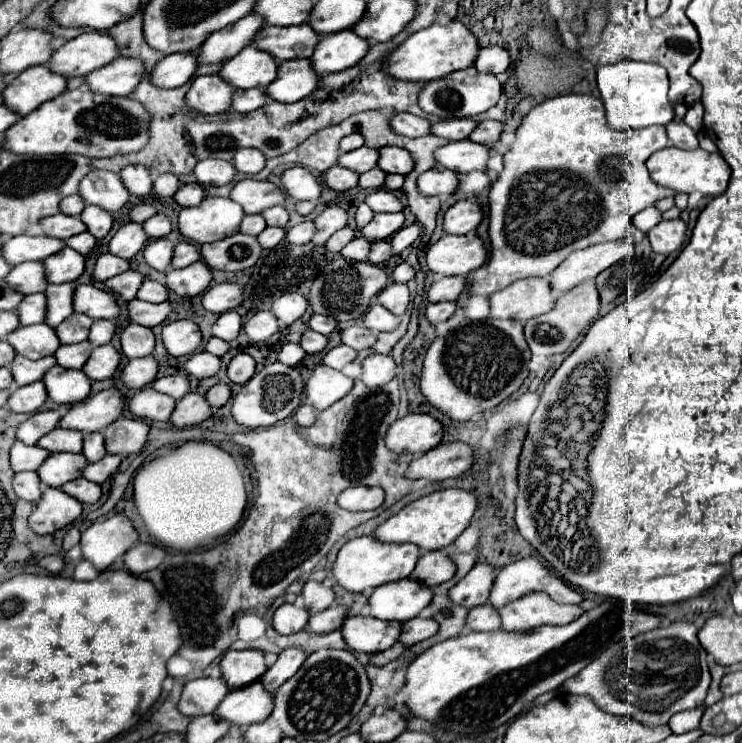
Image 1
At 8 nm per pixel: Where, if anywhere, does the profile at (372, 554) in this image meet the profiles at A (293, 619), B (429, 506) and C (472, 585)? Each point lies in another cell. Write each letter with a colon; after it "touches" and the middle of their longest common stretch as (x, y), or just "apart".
A: apart
B: touches (398, 542)
C: apart

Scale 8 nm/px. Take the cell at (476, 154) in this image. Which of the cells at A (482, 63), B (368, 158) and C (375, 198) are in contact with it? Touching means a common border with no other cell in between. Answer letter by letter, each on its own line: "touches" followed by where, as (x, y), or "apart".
A: apart
B: apart
C: apart

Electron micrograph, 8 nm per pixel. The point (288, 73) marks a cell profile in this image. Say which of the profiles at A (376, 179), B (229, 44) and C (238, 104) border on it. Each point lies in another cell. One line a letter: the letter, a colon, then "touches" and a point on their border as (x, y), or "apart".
A: apart
B: apart
C: touches (266, 95)

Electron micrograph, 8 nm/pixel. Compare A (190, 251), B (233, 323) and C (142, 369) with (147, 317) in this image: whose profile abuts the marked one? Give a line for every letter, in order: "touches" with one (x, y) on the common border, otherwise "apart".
A: apart
B: apart
C: apart

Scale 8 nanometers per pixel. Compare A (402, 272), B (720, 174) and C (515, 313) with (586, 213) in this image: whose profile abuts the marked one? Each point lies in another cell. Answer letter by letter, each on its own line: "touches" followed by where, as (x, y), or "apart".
A: apart
B: touches (649, 172)
C: touches (525, 278)

